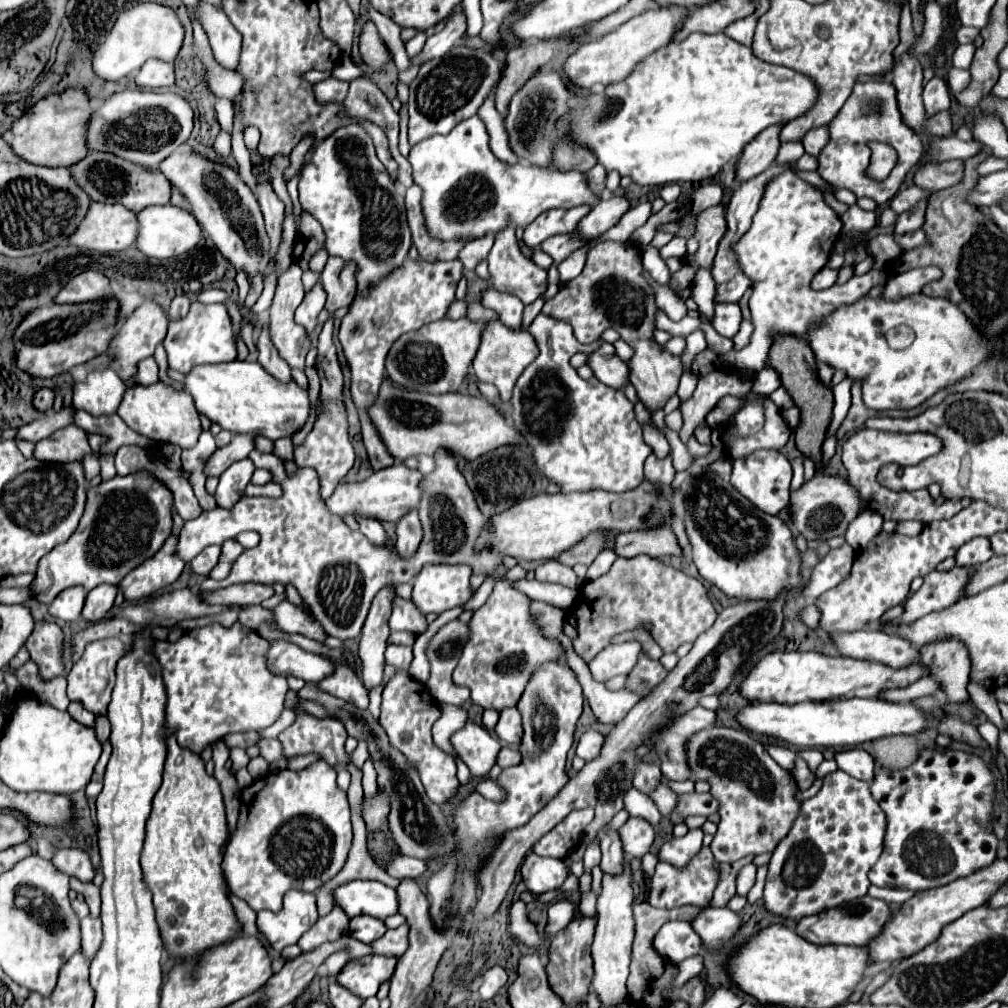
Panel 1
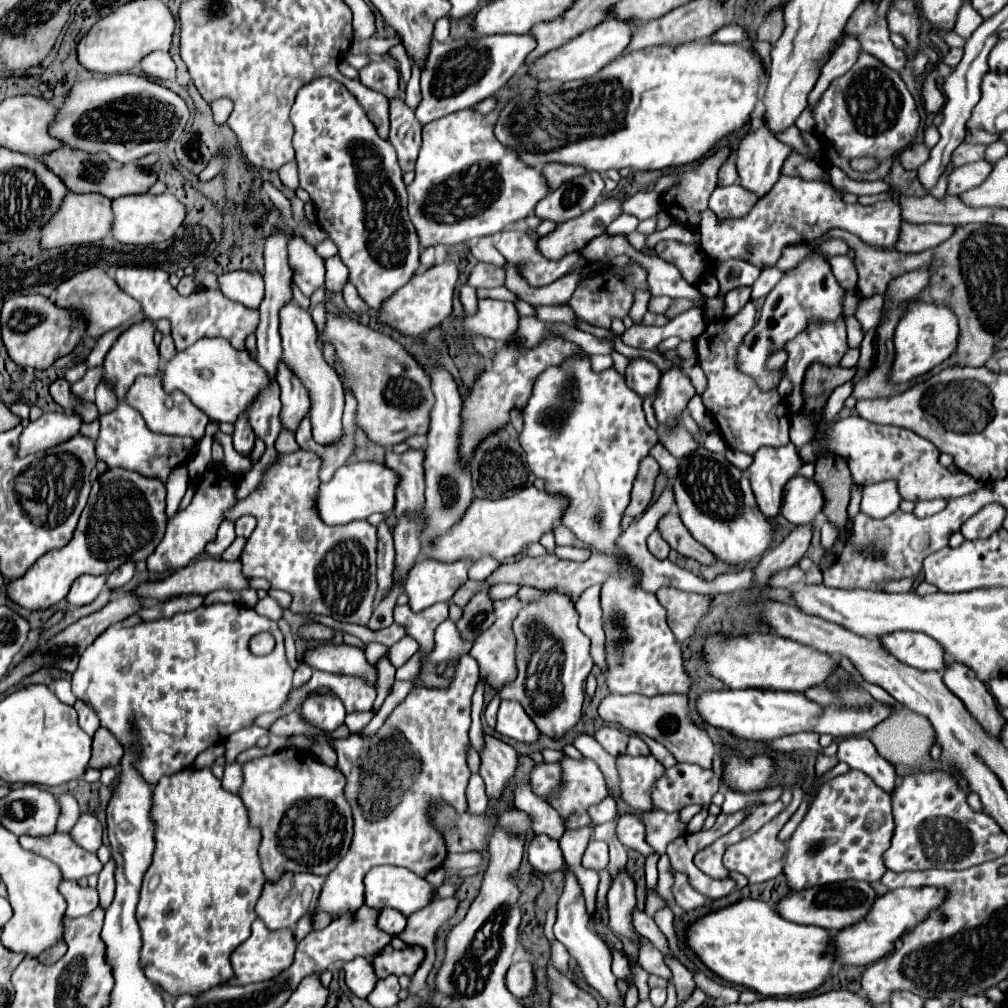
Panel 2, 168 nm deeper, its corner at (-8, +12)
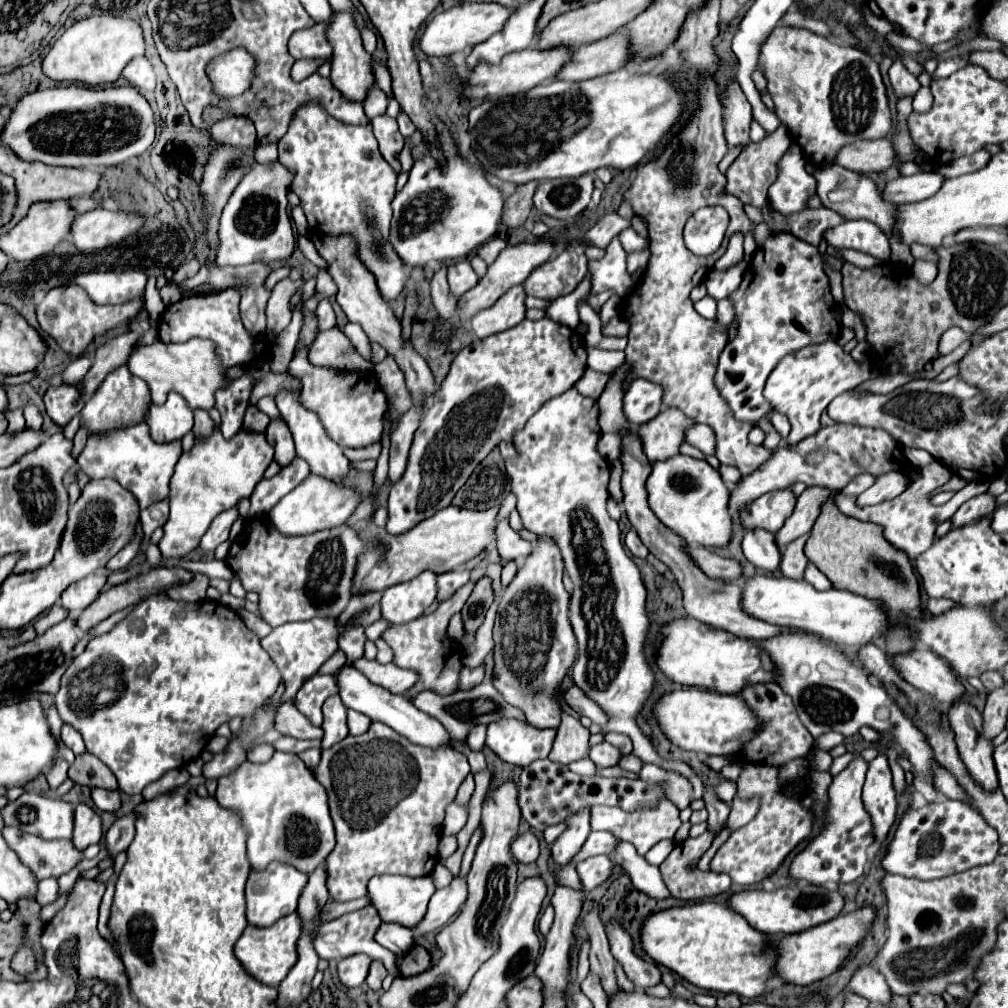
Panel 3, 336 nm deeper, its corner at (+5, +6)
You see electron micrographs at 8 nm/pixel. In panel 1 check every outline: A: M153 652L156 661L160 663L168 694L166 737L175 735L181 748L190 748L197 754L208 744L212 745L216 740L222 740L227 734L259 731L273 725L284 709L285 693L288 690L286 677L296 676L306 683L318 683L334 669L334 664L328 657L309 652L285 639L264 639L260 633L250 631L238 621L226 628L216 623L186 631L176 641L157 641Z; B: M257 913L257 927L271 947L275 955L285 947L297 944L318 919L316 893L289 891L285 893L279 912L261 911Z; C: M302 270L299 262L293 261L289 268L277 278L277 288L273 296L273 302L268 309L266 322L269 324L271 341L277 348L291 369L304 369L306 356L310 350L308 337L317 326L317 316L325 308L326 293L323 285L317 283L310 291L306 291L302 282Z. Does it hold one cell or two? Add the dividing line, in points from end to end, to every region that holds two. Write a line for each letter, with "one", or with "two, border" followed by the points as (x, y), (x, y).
A: two, border (268, 639), (265, 649), (266, 667), (273, 673), (285, 677)
B: one
C: two, border (306, 291), (303, 299), (294, 311), (293, 318), (308, 334)

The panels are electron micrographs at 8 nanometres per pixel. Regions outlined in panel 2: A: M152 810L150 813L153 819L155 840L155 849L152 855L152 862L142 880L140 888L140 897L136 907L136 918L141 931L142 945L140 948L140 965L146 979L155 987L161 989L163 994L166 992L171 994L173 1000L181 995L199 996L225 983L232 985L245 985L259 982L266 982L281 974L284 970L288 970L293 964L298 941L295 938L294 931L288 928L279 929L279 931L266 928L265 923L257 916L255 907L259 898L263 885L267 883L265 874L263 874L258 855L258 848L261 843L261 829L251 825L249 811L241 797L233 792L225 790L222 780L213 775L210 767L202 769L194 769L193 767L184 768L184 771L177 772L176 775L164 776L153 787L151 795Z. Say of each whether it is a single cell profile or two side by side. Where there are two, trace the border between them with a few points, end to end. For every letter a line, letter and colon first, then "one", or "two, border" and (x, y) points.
A: two, border (257, 916), (251, 924), (248, 936), (230, 954), (234, 976), (228, 983)

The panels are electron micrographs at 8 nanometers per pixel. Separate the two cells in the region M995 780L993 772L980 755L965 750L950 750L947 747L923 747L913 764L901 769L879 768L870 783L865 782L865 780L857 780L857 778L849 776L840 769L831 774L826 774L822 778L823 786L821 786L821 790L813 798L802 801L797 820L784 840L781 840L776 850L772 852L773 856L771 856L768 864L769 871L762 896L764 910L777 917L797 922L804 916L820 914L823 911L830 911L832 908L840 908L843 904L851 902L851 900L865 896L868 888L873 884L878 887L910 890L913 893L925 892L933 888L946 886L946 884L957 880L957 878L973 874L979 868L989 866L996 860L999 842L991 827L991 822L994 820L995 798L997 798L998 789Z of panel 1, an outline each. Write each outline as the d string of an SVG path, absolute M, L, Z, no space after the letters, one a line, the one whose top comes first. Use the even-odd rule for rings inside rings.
M923 747L913 764L905 768L879 768L870 782L870 791L886 814L887 829L883 853L868 872L871 884L925 892L946 886L995 861L999 842L991 827L998 789L995 780L980 755L947 747Z
M838 769L822 778L823 786L816 796L801 803L801 811L784 840L773 850L768 864L763 891L764 910L783 919L797 922L804 916L820 914L867 895L872 885L868 877L871 867L883 853L887 819L877 800L873 799L870 783L857 780Z

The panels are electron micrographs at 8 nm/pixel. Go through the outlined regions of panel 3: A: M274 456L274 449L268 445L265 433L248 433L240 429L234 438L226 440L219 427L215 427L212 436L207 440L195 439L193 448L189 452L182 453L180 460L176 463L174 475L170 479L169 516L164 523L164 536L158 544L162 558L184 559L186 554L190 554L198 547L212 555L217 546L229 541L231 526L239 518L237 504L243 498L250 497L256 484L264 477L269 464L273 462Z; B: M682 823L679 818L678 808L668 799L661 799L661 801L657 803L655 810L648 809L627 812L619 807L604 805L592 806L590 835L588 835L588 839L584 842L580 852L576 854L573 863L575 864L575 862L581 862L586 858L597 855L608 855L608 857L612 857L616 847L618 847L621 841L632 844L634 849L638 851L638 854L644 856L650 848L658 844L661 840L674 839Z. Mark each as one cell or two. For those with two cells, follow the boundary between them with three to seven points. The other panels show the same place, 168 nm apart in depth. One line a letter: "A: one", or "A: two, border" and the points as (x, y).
A: two, border (236, 507), (232, 506), (222, 511), (211, 522), (201, 536), (199, 546)
B: two, border (591, 831), (606, 830), (611, 832), (620, 841)

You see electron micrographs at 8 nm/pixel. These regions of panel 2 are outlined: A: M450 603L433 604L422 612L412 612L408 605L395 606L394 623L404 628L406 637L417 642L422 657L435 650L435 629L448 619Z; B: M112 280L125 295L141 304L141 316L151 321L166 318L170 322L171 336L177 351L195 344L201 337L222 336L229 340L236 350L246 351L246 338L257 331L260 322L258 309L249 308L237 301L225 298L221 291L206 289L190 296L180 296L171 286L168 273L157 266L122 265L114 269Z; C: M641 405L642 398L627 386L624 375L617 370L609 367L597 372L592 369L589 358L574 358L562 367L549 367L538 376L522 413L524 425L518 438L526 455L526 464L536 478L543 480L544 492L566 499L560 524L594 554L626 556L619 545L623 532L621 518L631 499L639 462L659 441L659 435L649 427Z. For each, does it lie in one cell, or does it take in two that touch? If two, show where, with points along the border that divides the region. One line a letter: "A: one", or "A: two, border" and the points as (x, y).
A: one
B: one
C: one

